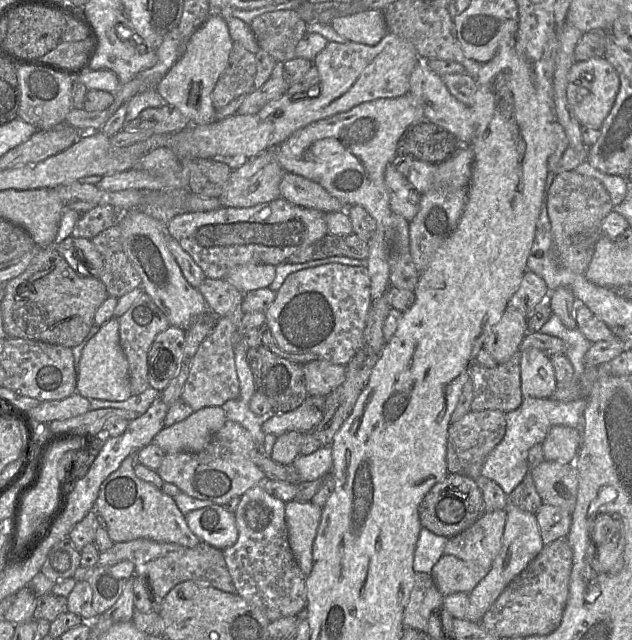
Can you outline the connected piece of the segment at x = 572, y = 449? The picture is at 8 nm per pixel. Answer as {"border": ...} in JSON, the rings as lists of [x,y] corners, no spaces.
{"border":[[[555,425],[542,442],[544,459],[559,463],[574,463],[582,442],[578,428]]]}

